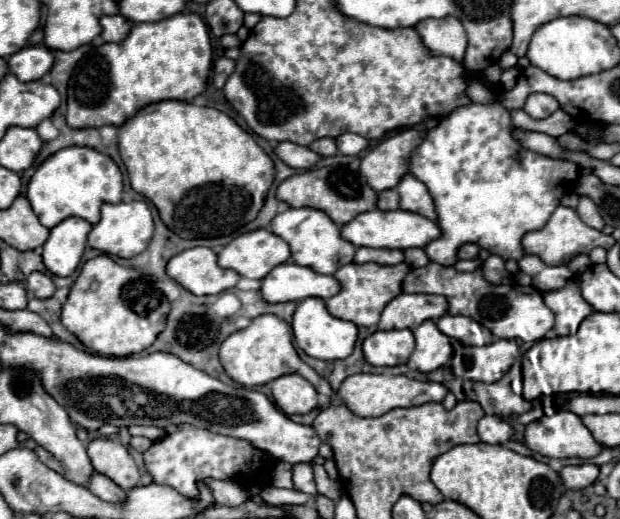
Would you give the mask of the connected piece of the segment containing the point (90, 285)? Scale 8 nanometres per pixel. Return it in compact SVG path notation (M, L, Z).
M101 254L83 264L63 304L61 322L93 354L131 356L153 344L157 334L165 328L169 308L171 304L163 292L153 288L149 278L139 270L119 266L109 256Z

